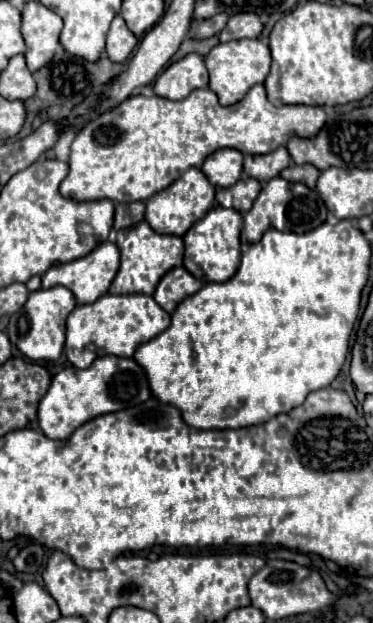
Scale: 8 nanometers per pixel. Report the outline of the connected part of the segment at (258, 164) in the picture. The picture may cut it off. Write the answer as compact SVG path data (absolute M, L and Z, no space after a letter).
M280 147L266 155L244 155L244 173L258 181L270 181L272 177L278 177L282 169L290 165L290 155L286 147Z

